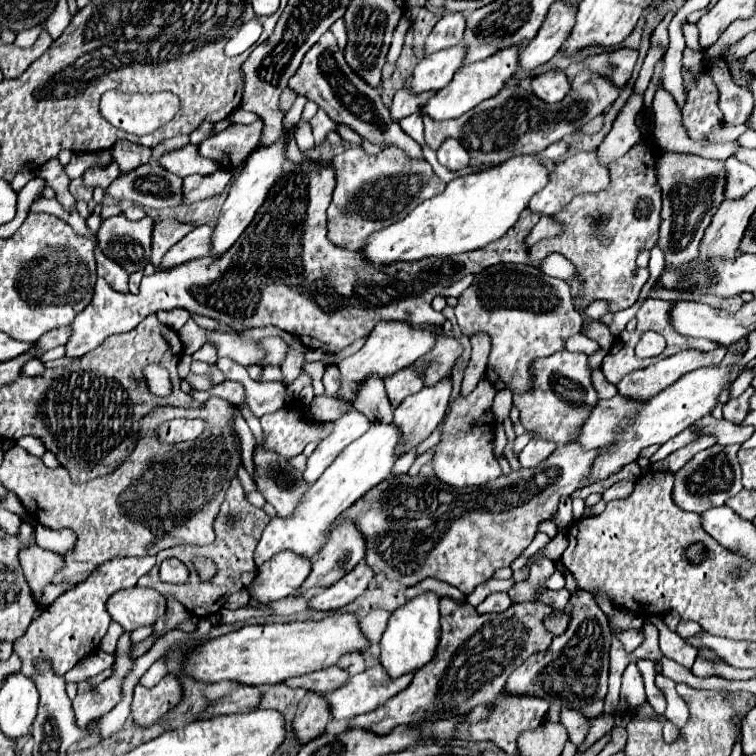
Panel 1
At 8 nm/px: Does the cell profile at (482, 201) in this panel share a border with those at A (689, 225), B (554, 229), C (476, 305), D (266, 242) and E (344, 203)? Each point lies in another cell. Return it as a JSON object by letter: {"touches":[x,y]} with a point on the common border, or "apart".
{"A":"apart","B":"apart","C":"apart","D":{"touches":[440,257]},"E":{"touches":[402,218]}}

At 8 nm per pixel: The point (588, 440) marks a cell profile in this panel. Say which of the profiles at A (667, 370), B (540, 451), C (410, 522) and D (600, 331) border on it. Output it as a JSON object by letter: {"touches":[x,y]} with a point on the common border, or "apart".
{"A":{"touches":[629,398]},"B":"apart","C":{"touches":[584,449]},"D":"apart"}

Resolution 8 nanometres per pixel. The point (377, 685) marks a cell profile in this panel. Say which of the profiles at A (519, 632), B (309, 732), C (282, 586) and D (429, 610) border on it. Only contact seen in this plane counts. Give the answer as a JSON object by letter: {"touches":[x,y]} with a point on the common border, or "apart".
{"A":{"touches":[384,701]},"B":{"touches":[327,705]},"C":"apart","D":{"touches":[389,675]}}

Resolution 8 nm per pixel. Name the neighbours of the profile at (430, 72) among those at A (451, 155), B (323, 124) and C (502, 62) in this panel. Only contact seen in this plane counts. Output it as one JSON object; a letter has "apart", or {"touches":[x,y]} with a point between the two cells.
{"A":"apart","B":"apart","C":{"touches":[451,78]}}

